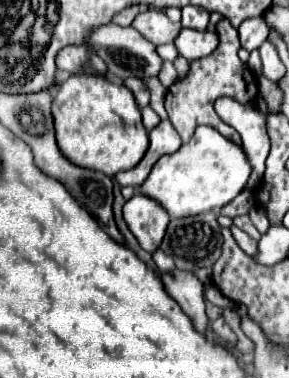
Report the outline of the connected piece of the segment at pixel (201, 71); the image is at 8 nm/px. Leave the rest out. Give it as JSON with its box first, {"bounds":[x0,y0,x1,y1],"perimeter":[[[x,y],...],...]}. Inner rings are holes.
{"bounds":[166,19,258,145],"perimeter":[[[222,19],[218,23],[218,37],[220,37],[218,49],[212,55],[194,61],[190,65],[190,73],[184,79],[178,79],[172,87],[168,87],[168,93],[166,93],[168,119],[176,127],[176,131],[180,133],[184,143],[190,141],[190,137],[198,125],[212,125],[224,137],[240,145],[238,133],[235,133],[232,127],[225,124],[214,111],[214,101],[218,97],[234,97],[236,101],[250,103],[258,95],[256,75],[248,69],[248,65],[244,65],[238,59],[238,49],[240,49],[238,31],[228,23],[228,19]]]}

